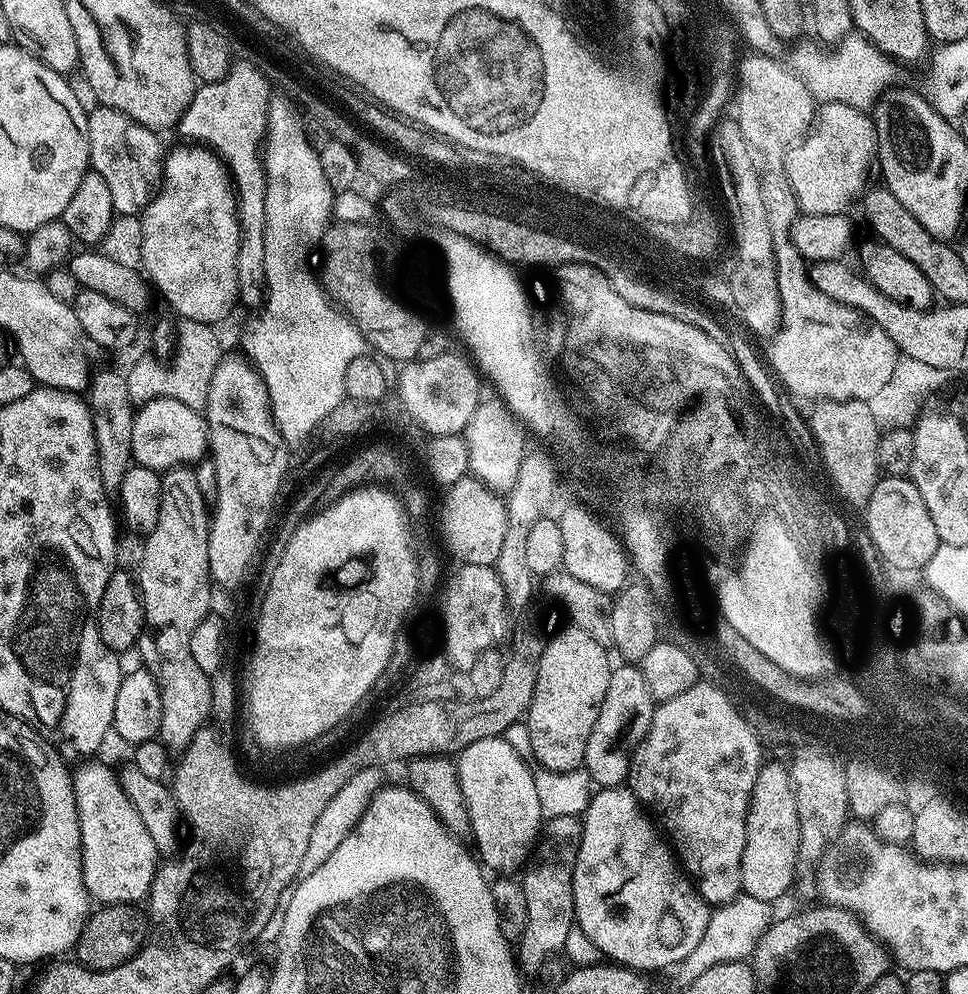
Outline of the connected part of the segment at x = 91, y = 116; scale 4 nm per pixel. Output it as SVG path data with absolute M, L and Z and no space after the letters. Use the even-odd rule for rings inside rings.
M96 106L93 109L88 112L91 171L102 174L116 212L121 216L135 216L144 211L161 179L165 149L160 149L160 140L156 137L159 135L153 129L134 122L113 108Z

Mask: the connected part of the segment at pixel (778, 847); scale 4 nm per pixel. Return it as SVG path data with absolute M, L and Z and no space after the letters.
M761 763L758 782L754 782L746 814L746 846L742 849L741 893L768 904L782 899L796 876L796 860L800 859L798 806L794 802L791 771L785 765L783 768L780 764Z

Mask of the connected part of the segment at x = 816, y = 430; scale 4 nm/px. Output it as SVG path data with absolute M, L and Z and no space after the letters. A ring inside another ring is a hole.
M821 401L812 420L812 438L825 466L830 470L830 480L839 494L857 510L867 507L874 486L880 479L878 442L881 429L867 401Z

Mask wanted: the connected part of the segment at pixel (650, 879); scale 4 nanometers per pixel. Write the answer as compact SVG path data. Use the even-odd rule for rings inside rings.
M631 787L593 791L582 819L582 842L578 862L574 862L575 927L584 931L586 938L598 946L601 957L640 974L676 966L705 933L710 905L696 891L695 883L678 863L669 841Z

